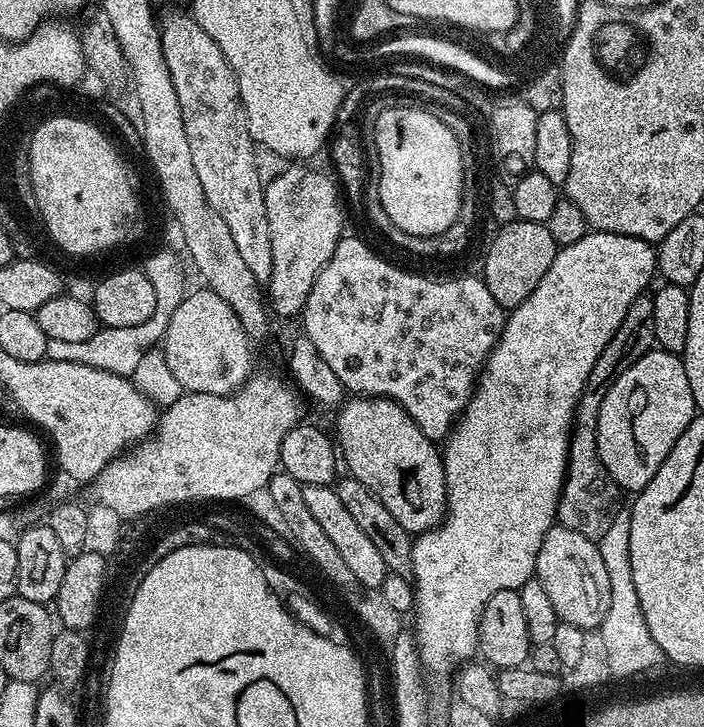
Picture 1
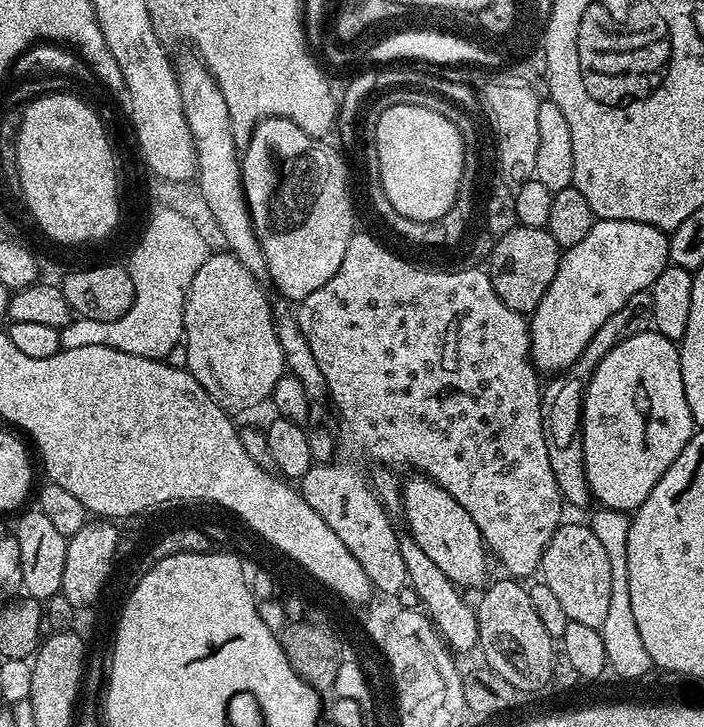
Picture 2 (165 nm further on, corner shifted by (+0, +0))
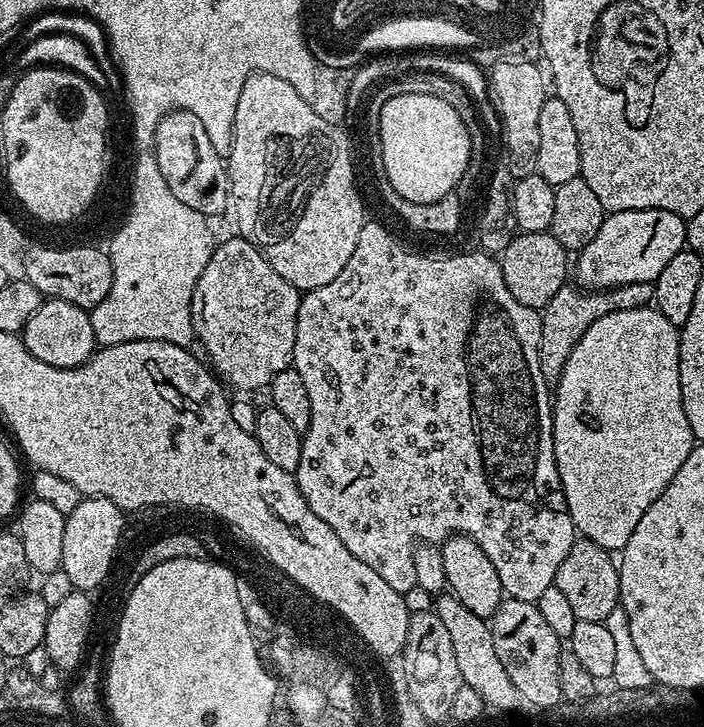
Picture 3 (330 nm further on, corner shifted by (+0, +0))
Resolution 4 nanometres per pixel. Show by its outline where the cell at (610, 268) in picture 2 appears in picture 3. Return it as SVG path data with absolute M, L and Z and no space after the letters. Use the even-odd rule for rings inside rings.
M670 210L609 212L594 238L578 253L574 276L588 290L617 288L630 282L654 282L674 254L685 251L686 220Z

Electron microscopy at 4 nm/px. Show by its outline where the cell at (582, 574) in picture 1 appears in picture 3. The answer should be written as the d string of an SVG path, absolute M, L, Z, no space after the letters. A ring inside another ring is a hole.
M578 538L570 546L570 554L558 566L555 588L570 601L577 620L603 624L620 602L620 570L613 553L589 540Z

